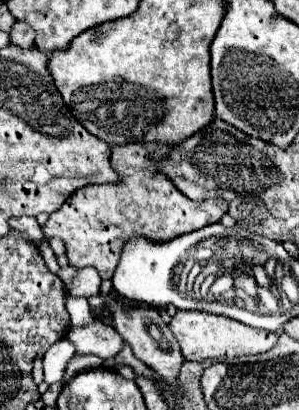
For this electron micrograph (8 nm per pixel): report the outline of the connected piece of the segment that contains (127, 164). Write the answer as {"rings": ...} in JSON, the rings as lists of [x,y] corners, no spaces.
{"rings":[[[123,144],[113,146],[113,168],[125,168],[125,176],[117,184],[85,186],[77,190],[57,212],[49,216],[43,224],[45,236],[59,236],[65,242],[69,264],[73,268],[93,266],[103,280],[111,278],[121,248],[129,236],[141,234],[155,242],[165,242],[177,238],[185,232],[199,230],[207,224],[215,224],[227,212],[227,202],[223,198],[209,198],[203,202],[193,202],[181,194],[173,182],[157,170],[157,162],[167,156],[171,146],[163,144]]]}

